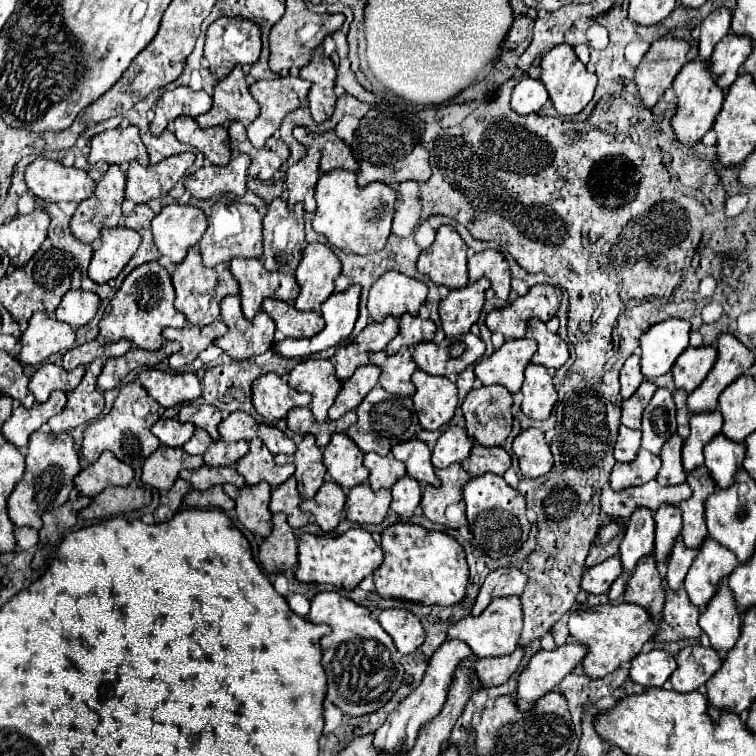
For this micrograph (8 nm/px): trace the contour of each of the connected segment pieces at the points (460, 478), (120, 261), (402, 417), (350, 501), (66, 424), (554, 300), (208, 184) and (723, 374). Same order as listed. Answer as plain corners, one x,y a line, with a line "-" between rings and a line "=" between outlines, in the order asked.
452,464
448,468
436,470
436,476
440,478
442,486
438,486
438,488
424,486
424,490
422,490
420,506
424,510
424,516
432,522
458,528
460,524
452,524
446,518
446,508
448,506
458,506
460,510
464,510
462,486
470,480
470,476
466,474
466,470
460,464
=
106,228
102,230
102,244
94,250
88,276
96,284
106,284
116,278
130,262
140,246
140,234
130,228
=
380,386
372,388
366,394
362,404
356,408
356,414
358,414
358,422
348,428
348,436
356,442
356,446
362,452
376,452
376,454
386,456
386,454
390,454
390,448
394,444
412,440
420,432
420,424
418,424
414,406
412,406
412,398
390,394
390,392
382,390
=
368,482
350,488
346,498
346,518
354,524
380,524
390,508
388,490
372,490
=
96,358
86,368
86,374
84,374
80,386
74,388
74,392
66,394
68,402
66,402
64,410
48,420
54,434
68,432
68,430
100,416
100,412
104,408
104,396
96,386
96,378
98,378
102,366
104,366
104,360
=
536,284
526,296
516,298
512,304
492,310
486,316
486,326
490,332
500,332
504,338
522,338
526,334
528,318
540,318
548,322
560,308
560,290
550,284
=
240,154
230,160
226,166
204,166
190,174
184,180
186,190
192,192
194,198
212,198
218,194
232,192
238,198
246,192
246,170
250,166
250,156
=
722,334
716,342
718,360
704,382
688,394
690,412
710,412
718,406
718,396
722,390
742,376
754,364
754,352
750,352
732,334

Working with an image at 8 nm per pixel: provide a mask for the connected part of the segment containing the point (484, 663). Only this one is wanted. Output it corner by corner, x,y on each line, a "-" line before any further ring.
518,646
508,656
478,658
476,660
476,674
478,674
478,678
482,678
482,686
490,688
490,686
504,684
516,672
522,656
524,656
524,650
522,650
522,646

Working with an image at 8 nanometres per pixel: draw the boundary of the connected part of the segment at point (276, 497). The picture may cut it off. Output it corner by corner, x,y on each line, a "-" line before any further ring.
290,476
284,484
272,490
272,500
270,500
270,510
272,512
284,512
288,516
288,524
292,528
302,528
308,522
308,514
300,510
300,494
296,490
296,478

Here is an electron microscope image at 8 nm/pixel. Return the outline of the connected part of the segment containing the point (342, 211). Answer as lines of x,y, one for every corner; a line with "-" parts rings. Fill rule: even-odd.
332,170
318,178
314,196
318,208
312,220
312,228
318,234
324,234
332,246
362,256
384,248
390,236
394,202
396,202
396,192
388,184
374,182
366,188
358,188
354,172

